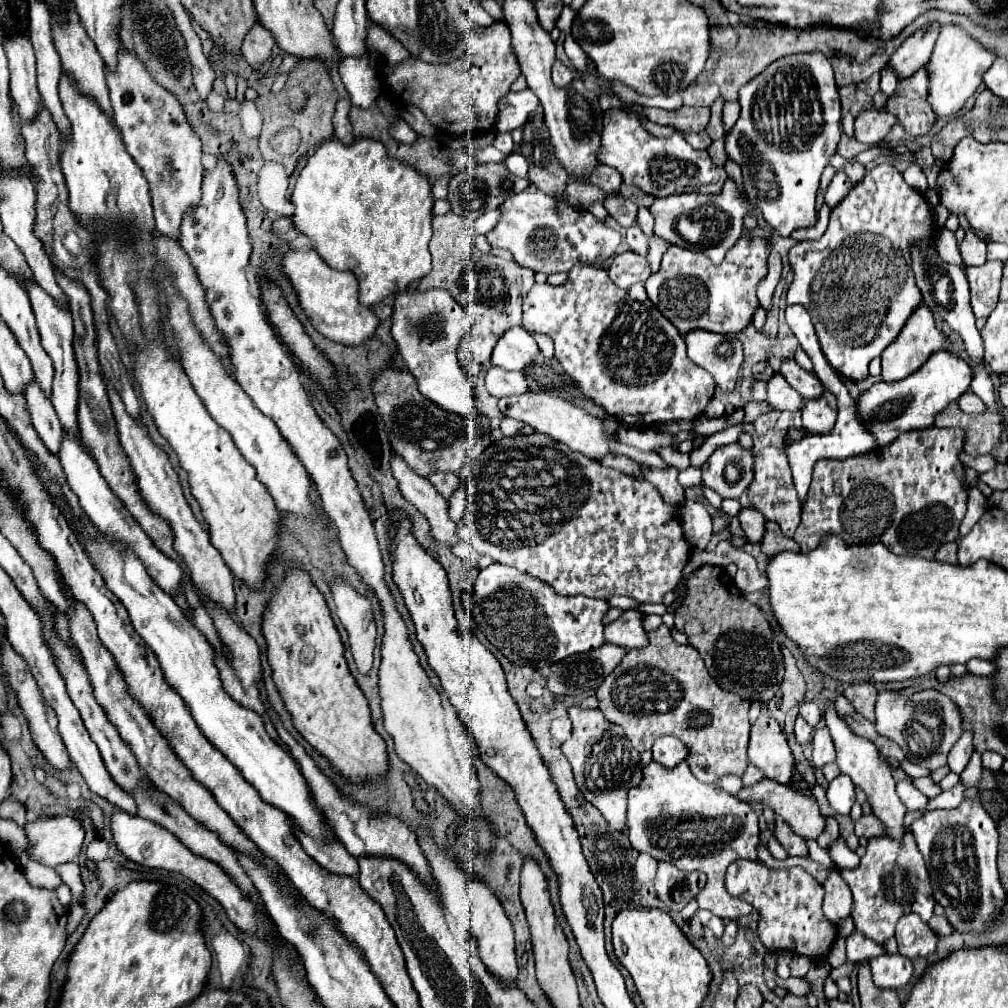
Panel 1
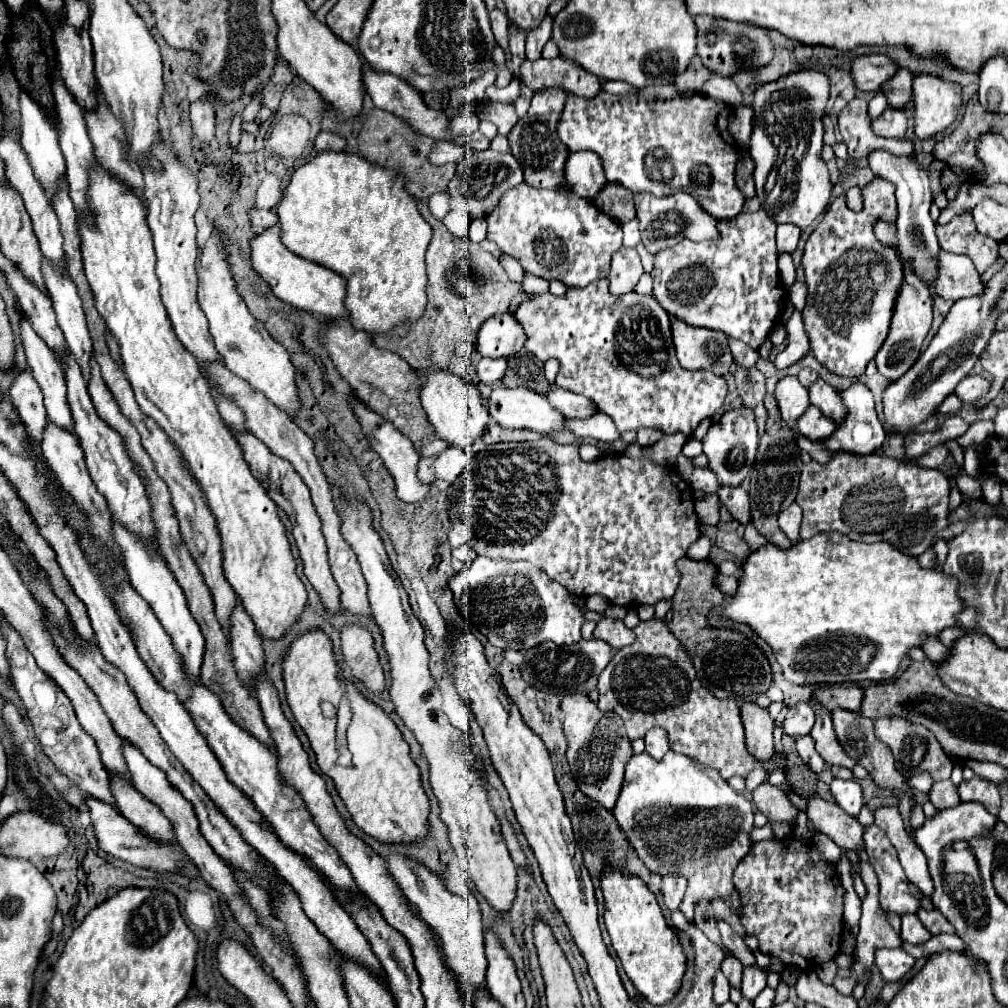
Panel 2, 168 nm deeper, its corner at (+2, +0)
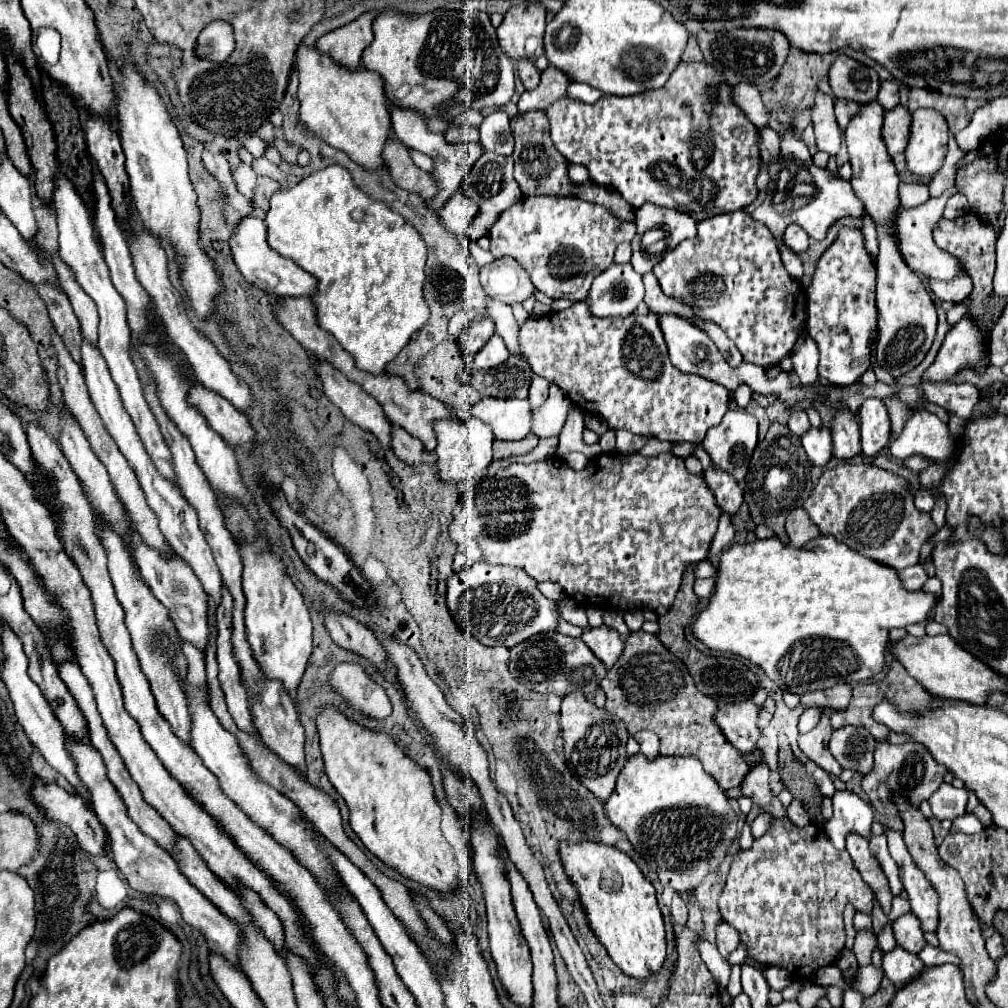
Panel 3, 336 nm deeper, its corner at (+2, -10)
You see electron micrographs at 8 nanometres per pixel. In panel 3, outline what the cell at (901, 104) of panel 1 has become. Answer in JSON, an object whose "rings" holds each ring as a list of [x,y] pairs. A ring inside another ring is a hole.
{"rings":[[[882,81],[880,83],[880,91],[878,91],[878,97],[876,101],[884,107],[884,111],[890,111],[894,109],[898,103],[900,103],[900,97],[898,97],[898,87],[890,81]]]}

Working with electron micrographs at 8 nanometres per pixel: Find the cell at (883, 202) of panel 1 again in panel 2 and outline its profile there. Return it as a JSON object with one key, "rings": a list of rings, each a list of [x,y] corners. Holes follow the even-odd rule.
{"rings":[[[876,177],[864,187],[862,195],[864,209],[858,213],[846,207],[844,195],[832,203],[818,229],[806,241],[802,257],[808,285],[806,311],[802,315],[812,353],[830,373],[842,377],[860,377],[868,361],[882,347],[904,277],[896,253],[882,245],[872,231],[878,217],[886,221],[896,221],[898,217],[894,185]]]}

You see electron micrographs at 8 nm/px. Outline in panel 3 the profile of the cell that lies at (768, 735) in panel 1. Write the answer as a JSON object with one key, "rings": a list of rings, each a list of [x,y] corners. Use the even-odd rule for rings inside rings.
{"rings":[[[736,703],[736,705],[722,705],[716,711],[716,723],[724,731],[726,739],[740,751],[750,753],[756,749],[762,731],[758,727],[760,707],[756,703]]]}

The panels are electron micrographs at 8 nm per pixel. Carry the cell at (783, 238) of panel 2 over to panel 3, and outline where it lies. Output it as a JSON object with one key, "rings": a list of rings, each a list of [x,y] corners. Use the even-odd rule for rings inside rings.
{"rings":[[[790,225],[784,233],[784,243],[788,243],[790,251],[796,253],[796,255],[802,255],[806,253],[808,249],[808,235],[804,229],[800,229],[798,225]]]}

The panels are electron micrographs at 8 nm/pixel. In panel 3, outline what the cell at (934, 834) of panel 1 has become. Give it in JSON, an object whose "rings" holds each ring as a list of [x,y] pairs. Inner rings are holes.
{"rings":[[[962,815],[960,819],[956,819],[954,821],[954,829],[962,829],[964,833],[980,833],[984,827],[982,827],[982,823],[978,821],[978,817],[976,815]]]}

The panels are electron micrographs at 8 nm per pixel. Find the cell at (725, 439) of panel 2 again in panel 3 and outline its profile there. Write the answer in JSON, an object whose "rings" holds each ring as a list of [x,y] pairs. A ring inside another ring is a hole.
{"rings":[[[740,409],[740,411],[728,411],[724,415],[722,423],[708,431],[706,439],[702,441],[702,447],[710,455],[714,467],[726,471],[736,481],[742,481],[746,477],[746,473],[748,473],[748,465],[750,465],[752,453],[756,449],[756,443],[758,443],[758,421],[756,421],[754,415]]]}

